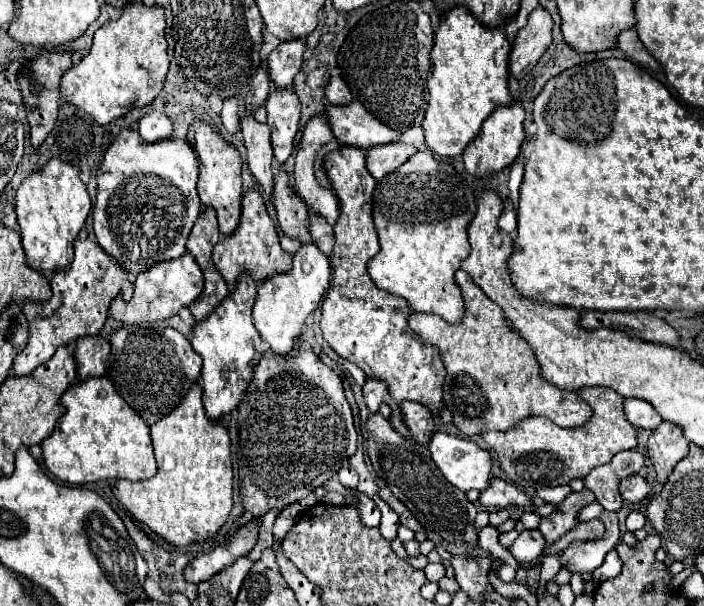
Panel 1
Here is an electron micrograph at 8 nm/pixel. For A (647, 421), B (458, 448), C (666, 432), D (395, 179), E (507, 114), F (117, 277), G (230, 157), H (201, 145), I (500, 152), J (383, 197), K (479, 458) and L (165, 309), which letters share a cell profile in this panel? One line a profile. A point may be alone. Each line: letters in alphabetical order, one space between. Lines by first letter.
A
B K
C
D J
E I
F
G H
L

